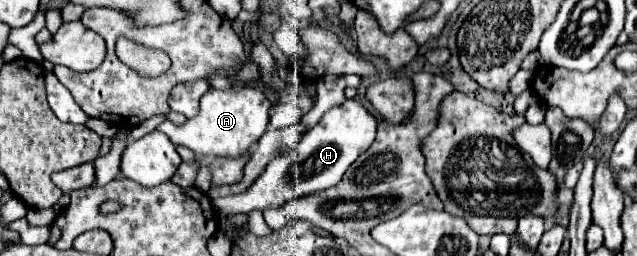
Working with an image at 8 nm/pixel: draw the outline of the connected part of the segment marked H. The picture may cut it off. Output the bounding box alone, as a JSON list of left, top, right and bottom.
[212,99,378,215]

